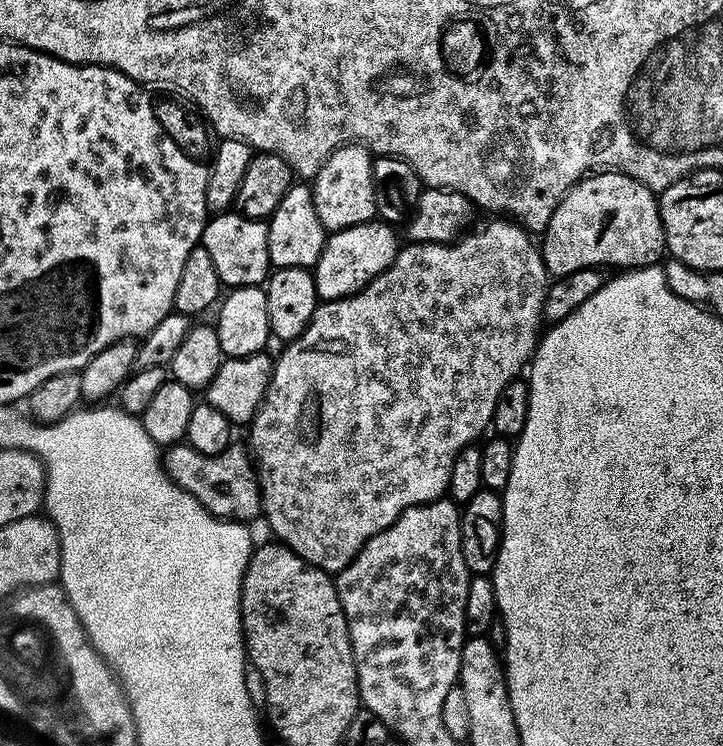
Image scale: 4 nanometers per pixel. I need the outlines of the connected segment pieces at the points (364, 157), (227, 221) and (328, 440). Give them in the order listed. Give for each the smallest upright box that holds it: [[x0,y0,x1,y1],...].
[[310,144,376,230],[200,210,270,289],[246,218,550,574]]

